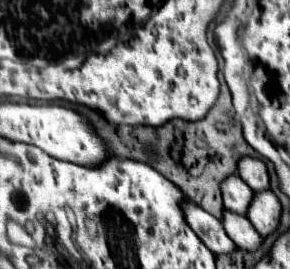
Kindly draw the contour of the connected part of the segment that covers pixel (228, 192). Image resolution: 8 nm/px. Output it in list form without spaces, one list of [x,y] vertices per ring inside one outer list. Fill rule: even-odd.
[[[229,176],[221,184],[223,190],[223,204],[227,210],[233,210],[235,214],[245,216],[245,206],[249,206],[249,198],[253,198],[253,190],[241,182],[237,176]]]

